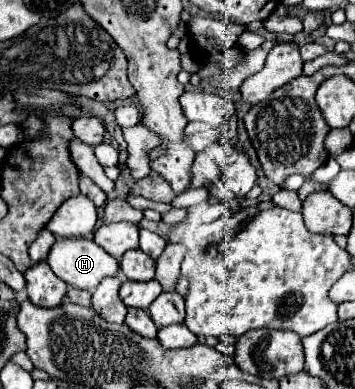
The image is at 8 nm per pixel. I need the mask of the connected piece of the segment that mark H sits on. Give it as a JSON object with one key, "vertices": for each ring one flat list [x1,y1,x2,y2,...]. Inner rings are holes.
{"vertices":[[57,237,53,247,51,247,51,251,49,251,47,263,53,269,53,273,59,279,63,279,67,285,71,285,75,289,85,289,85,291,93,291,101,283,101,279,119,273,119,261,115,257,105,253,91,239,81,239,81,237,79,239]]}

